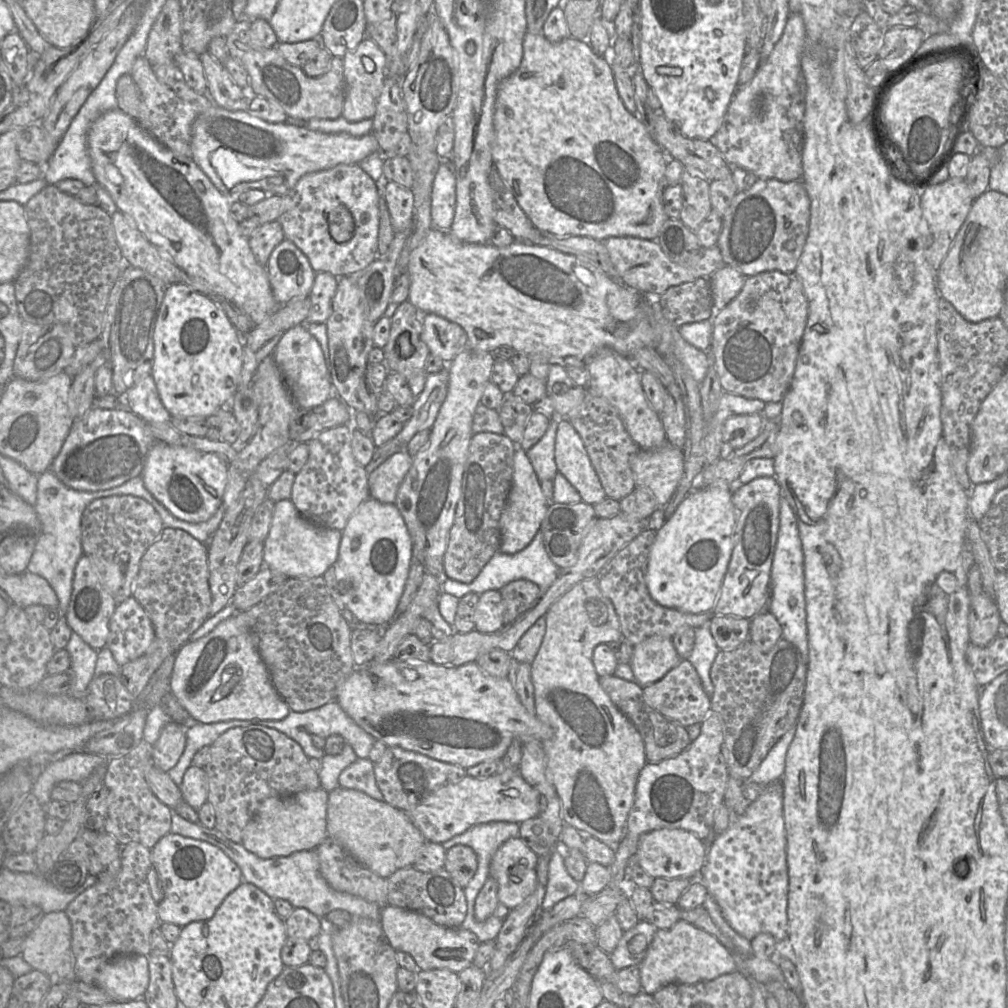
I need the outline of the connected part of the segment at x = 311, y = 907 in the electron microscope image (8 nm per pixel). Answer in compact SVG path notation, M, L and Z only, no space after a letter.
M173 811L171 832L217 846L240 867L243 881L254 884L274 900L287 900L294 908L305 908L319 918L325 918L334 910L345 910L352 916L372 920L380 920L381 918L382 908L376 903L346 892L336 891L329 886L320 872L316 849L297 851L289 856L263 859L248 851L242 843L229 840L216 828L209 829L200 823L189 822Z

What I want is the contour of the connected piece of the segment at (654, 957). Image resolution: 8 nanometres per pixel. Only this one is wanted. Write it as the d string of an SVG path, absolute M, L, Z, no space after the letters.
M680 919L672 927L656 931L646 957L638 966L642 991L653 995L670 983L694 984L716 979L737 970L738 961L713 935Z

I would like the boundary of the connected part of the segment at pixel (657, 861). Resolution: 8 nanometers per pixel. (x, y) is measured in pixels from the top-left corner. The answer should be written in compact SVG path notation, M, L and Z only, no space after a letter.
M662 828L641 836L637 848L637 861L653 878L696 878L706 861L706 842L683 829Z

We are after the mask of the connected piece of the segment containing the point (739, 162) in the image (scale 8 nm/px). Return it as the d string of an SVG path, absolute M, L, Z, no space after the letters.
M789 13L783 34L770 55L748 83L737 87L721 126L709 139L731 167L750 171L758 179L801 179L806 85L800 61L806 45L802 16Z

